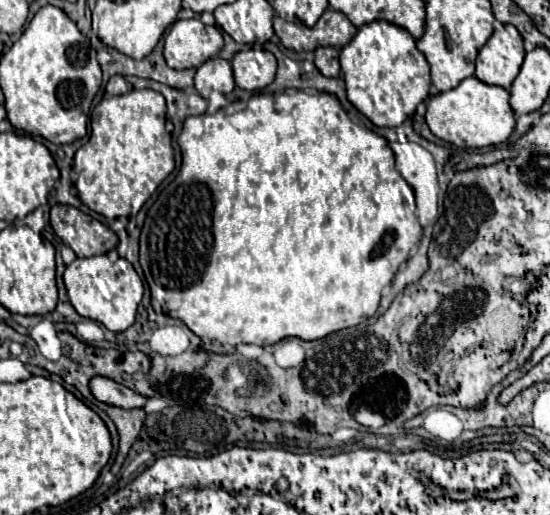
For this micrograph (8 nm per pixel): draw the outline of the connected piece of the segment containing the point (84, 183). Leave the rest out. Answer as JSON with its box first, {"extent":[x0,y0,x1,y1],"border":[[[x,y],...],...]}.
{"extent":[74,90,174,218],"border":[[[130,90],[126,94],[120,94],[120,96],[110,96],[110,98],[104,98],[100,104],[94,106],[92,110],[92,116],[90,116],[90,126],[92,126],[92,134],[88,138],[88,142],[76,152],[74,156],[74,174],[76,174],[76,188],[78,188],[78,196],[82,202],[86,202],[86,206],[106,218],[118,218],[118,216],[136,216],[138,210],[142,208],[142,204],[154,194],[154,190],[160,186],[160,182],[174,170],[174,150],[172,150],[172,138],[168,134],[168,130],[164,128],[166,124],[166,102],[164,102],[164,96],[156,90]]]}

